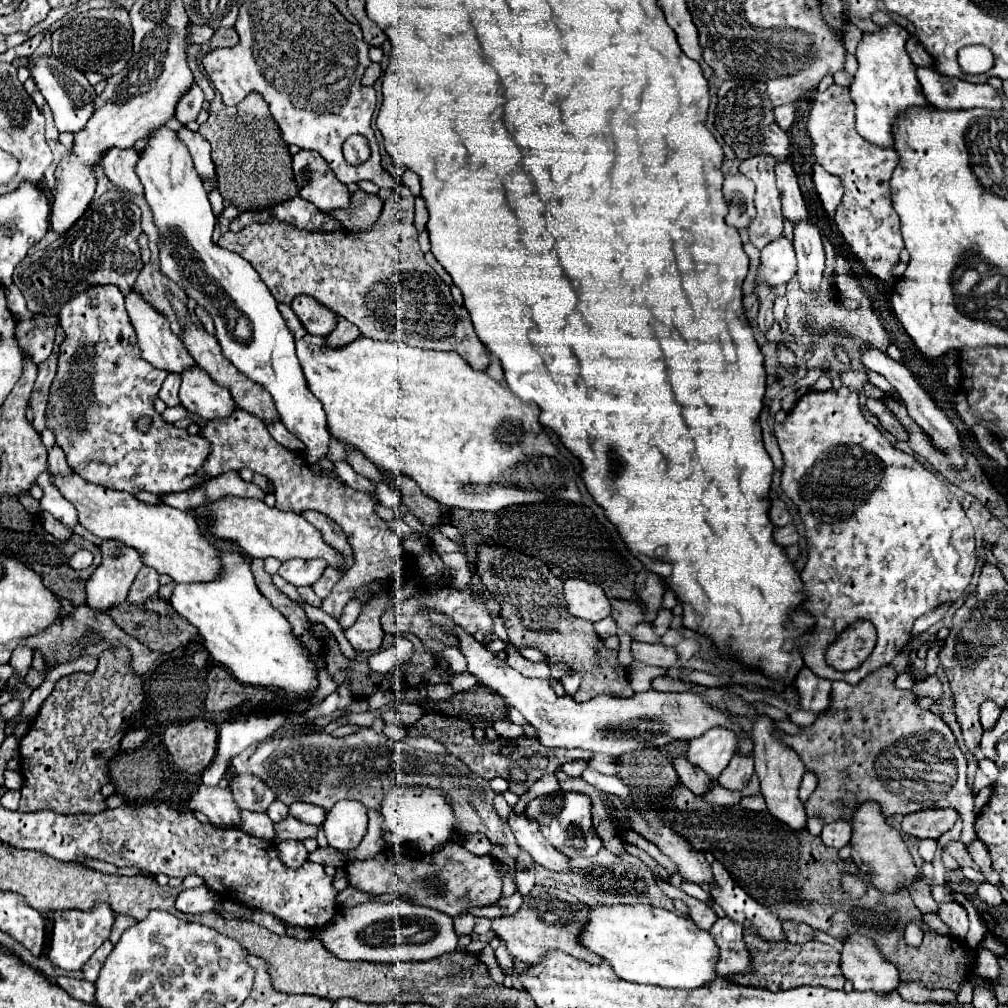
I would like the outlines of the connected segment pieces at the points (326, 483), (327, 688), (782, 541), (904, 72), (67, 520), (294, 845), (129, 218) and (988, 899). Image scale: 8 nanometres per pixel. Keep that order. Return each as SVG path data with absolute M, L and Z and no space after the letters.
M234 410L234 416L230 416L230 420L208 422L202 428L202 436L212 442L212 452L204 464L210 476L220 476L228 470L240 472L242 468L250 468L252 472L266 476L274 484L278 510L290 510L296 514L302 514L304 510L316 510L332 518L344 530L344 534L348 536L348 544L354 550L356 564L332 588L330 596L322 600L322 610L330 616L338 618L344 604L350 600L350 592L354 592L362 584L388 580L392 574L396 574L400 570L398 563L403 567L402 574L414 575L413 563L410 563L412 557L404 552L402 540L394 540L394 530L376 514L376 498L370 500L370 496L362 496L362 492L346 488L346 484L342 484L342 480L338 478L314 476L308 462L302 456L296 456L296 452L278 444L258 418L250 416L248 412Z
M322 668L320 672L318 672L318 680L320 680L320 688L318 688L318 696L322 696L322 700L328 696L328 694L332 694L334 690L336 690L336 682L332 680L332 676L328 674L328 670L326 668Z
M788 524L784 528L776 528L774 536L776 536L776 542L780 546L792 546L792 544L796 544L800 540L800 534L798 534L796 526L792 526L792 524Z
M898 24L880 26L878 32L864 32L862 40L856 46L858 70L850 84L850 100L856 106L856 128L862 138L880 146L894 148L890 126L892 120L910 106L926 106L922 88L916 80L916 66L906 52L906 40L910 38L908 30Z
M44 472L38 478L38 486L44 490L44 498L40 500L42 510L50 512L58 522L62 522L66 528L72 530L78 524L78 516L74 512L74 506L60 496L58 488L54 488L54 484L50 484L48 476L50 476L50 472Z
M286 840L286 842L278 844L276 848L278 848L280 860L288 868L300 868L308 860L308 850L304 848L304 844L300 840Z
M112 188L90 204L82 220L78 220L66 236L56 238L44 252L34 252L28 260L22 260L20 276L14 276L14 284L28 300L28 308L44 316L58 314L58 308L66 304L70 296L94 284L114 284L126 296L144 266L138 248L140 234L140 208L134 204L132 192Z
M982 882L982 884L980 884L980 888L978 888L978 898L980 898L982 902L986 902L988 906L996 906L996 904L1002 904L1002 902L1004 902L1000 890L998 890L996 886L988 884L988 882Z

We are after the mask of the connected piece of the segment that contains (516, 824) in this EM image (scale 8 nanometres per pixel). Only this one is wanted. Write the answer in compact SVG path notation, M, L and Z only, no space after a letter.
M510 812L508 824L516 836L518 846L532 856L534 862L546 866L548 870L568 870L568 858L558 852L552 844L544 840L544 836L538 830L538 822L532 822L526 812L514 814Z

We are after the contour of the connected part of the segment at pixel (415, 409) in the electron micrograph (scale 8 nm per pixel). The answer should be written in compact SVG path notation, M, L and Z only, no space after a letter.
M306 334L304 338L296 340L296 356L302 364L302 372L306 378L306 384L310 392L322 402L324 412L328 416L328 428L332 436L352 448L356 448L364 458L368 458L372 464L394 472L398 476L408 476L412 478L418 488L432 500L436 500L442 506L448 508L464 508L464 510L482 510L482 512L494 512L506 506L514 504L528 504L534 500L548 500L548 498L560 498L560 500L570 500L578 502L580 492L578 492L578 480L582 474L582 464L560 444L552 444L548 434L544 432L544 426L538 422L540 410L536 404L526 404L520 400L508 386L498 384L492 380L486 372L476 372L470 368L470 364L458 356L456 352L438 352L438 350L424 350L416 346L408 346L404 342L374 342L370 338L358 338L346 346L340 348L330 348L326 346L326 340L320 336Z

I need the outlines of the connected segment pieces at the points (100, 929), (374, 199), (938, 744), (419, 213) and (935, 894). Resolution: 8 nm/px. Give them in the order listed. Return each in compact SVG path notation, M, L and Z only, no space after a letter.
M96 904L94 910L90 912L58 912L54 916L54 926L52 926L52 936L50 936L50 946L48 946L48 958L54 966L62 970L80 970L82 964L88 960L90 954L100 948L108 936L110 928L114 924L114 914L110 912L108 904Z
M356 190L350 196L350 206L330 212L330 216L336 218L346 230L360 232L360 230L366 230L374 224L374 220L382 212L382 206L384 206L384 202L378 196Z
M882 666L878 670L874 670L872 674L868 674L856 688L846 684L846 682L832 682L832 704L830 704L830 712L826 716L820 716L812 726L806 726L802 728L798 734L790 736L790 734L784 734L780 736L780 740L792 748L798 756L802 756L802 762L806 766L806 770L814 772L818 776L818 786L816 790L812 792L812 796L806 800L806 812L808 816L820 816L824 820L824 824L830 824L830 822L836 822L838 818L846 818L850 822L850 810L856 810L860 804L864 802L878 802L880 808L882 808L882 814L886 818L890 816L906 816L906 814L912 814L912 812L920 812L920 810L930 810L930 808L956 808L960 810L962 814L962 820L964 820L964 842L970 842L970 838L974 838L974 820L976 820L976 814L974 814L974 796L972 796L972 790L970 786L966 784L966 758L962 754L962 750L958 748L956 744L956 738L952 734L952 730L948 728L948 724L938 716L934 714L932 710L926 710L926 708L920 708L916 704L916 694L910 692L910 690L898 690L894 686L894 680L896 680L896 670L892 666Z
M416 198L416 216L414 216L416 230L422 232L426 228L426 222L428 222L428 210L424 206L424 200L422 198Z
M948 883L942 884L942 886L932 886L932 898L936 902L956 902L956 898L952 896L952 890Z

